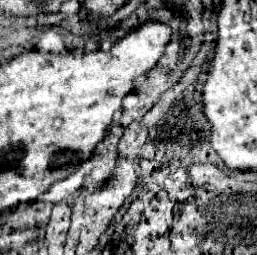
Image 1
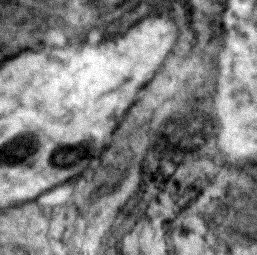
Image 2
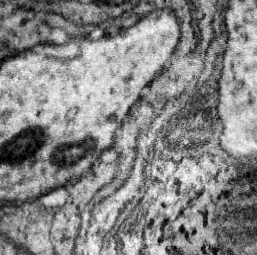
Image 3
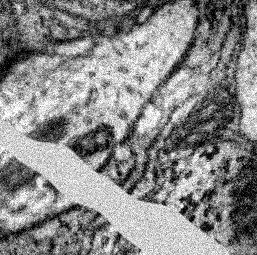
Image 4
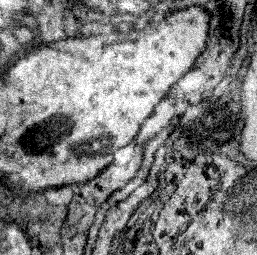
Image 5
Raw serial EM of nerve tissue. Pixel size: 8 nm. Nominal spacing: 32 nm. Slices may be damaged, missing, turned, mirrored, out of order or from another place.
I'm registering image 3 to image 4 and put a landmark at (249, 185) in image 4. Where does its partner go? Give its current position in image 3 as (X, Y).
(235, 194)

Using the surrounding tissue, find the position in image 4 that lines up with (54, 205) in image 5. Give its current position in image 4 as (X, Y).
(38, 241)

